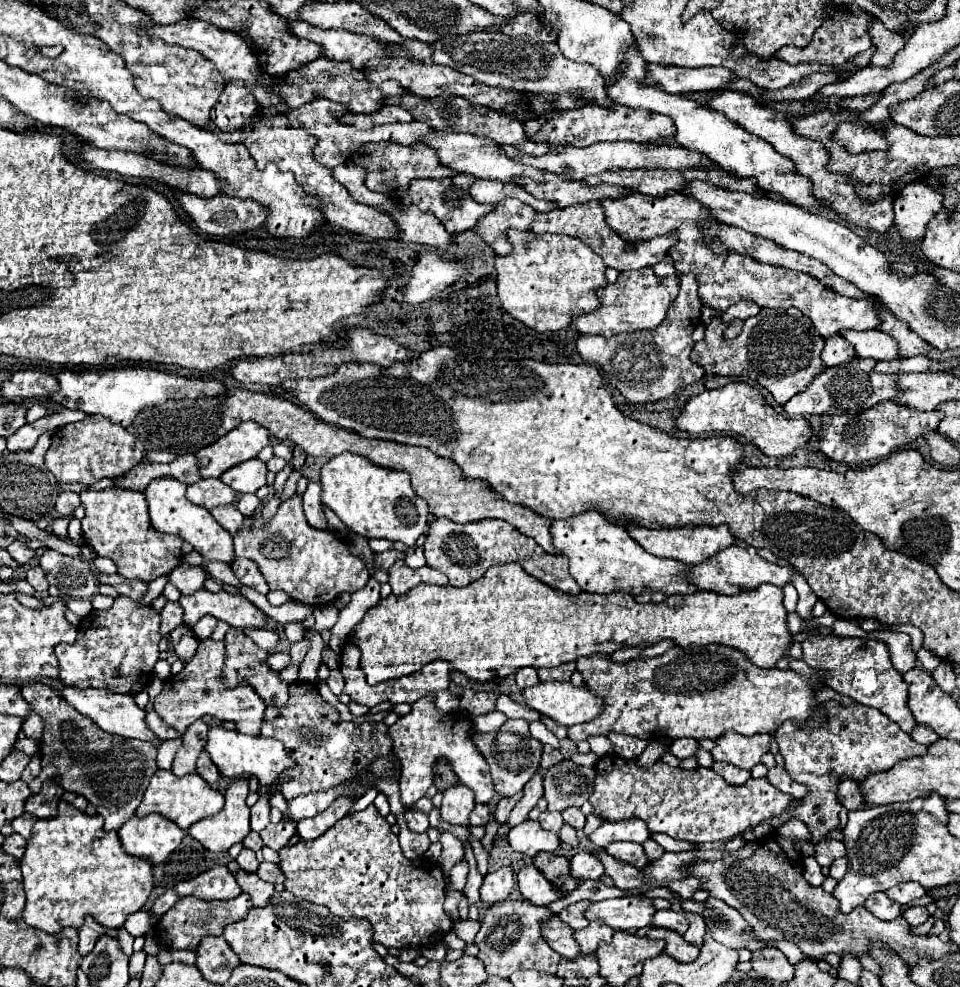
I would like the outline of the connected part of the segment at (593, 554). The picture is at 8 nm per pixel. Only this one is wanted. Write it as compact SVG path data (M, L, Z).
M585 512L577 518L555 520L553 544L559 554L569 558L569 572L585 592L609 594L609 592L629 592L633 596L643 594L645 590L663 592L665 596L675 594L693 594L699 588L689 580L689 564L677 562L673 558L659 558L647 554L623 526L607 522L605 516L597 512Z

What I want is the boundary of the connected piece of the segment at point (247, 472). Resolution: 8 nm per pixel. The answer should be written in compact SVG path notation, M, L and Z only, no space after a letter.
M253 458L249 462L243 462L243 464L229 468L221 476L221 480L239 494L257 492L261 486L267 484L267 466L265 466L265 462Z

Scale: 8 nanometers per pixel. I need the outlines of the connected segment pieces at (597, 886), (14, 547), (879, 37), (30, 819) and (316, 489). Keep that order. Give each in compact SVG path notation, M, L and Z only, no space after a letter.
M586 880L565 898L556 900L549 904L548 908L554 914L558 914L563 908L567 908L567 906L581 900L590 900L595 902L625 896L627 896L626 890L620 890L614 886L606 886L600 880Z
M15 540L15 542L7 548L7 552L9 552L19 564L27 564L27 562L35 556L35 550L31 550L27 544L23 544L23 542L19 542L19 540Z
M871 18L869 34L871 34L873 46L875 46L875 52L871 56L871 64L889 66L889 62L893 60L893 54L897 54L897 50L901 50L905 40L901 38L901 34L887 30L883 26L883 22L877 18Z
M23 814L23 816L17 818L15 822L11 822L11 826L13 826L13 830L15 830L17 834L21 834L25 840L29 840L29 838L31 838L31 828L33 828L35 822L37 822L37 818L35 818L33 814Z
M309 482L307 490L303 494L303 508L305 508L307 522L313 528L327 528L327 520L325 520L319 496L321 496L321 486L317 482Z

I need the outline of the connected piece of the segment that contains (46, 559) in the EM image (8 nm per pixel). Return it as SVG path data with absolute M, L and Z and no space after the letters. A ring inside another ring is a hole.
M45 550L39 558L39 566L43 568L47 582L57 586L65 598L91 600L99 592L97 574L83 558L71 558L55 550Z

